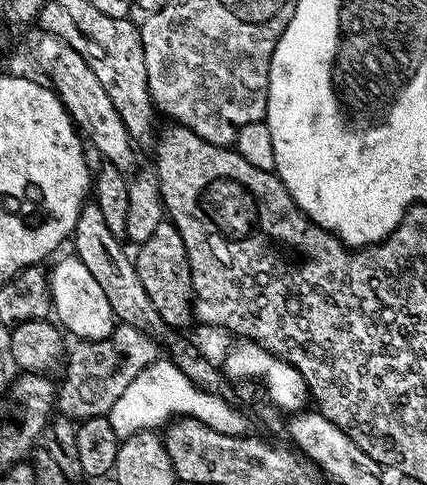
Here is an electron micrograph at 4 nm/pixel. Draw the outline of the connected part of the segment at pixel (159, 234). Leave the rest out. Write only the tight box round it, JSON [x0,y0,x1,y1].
[133,220,193,328]

